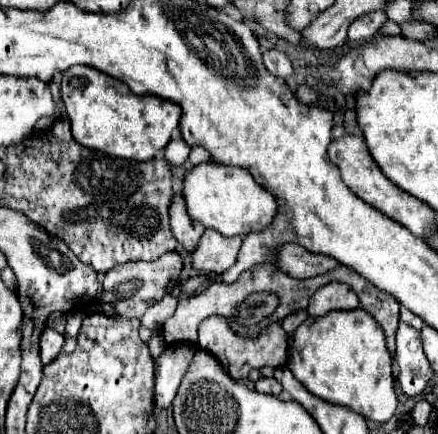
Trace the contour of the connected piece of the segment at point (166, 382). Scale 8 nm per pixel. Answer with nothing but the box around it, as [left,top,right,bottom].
[155,344,197,408]

